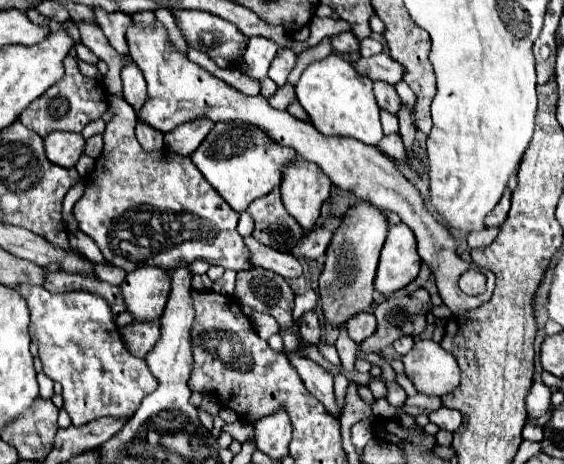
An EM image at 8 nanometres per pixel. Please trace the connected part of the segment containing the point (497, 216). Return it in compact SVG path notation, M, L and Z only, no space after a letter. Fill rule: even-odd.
M506 189L506 193L502 195L502 201L494 207L494 211L486 215L486 227L502 225L502 221L504 221L506 215L508 215L508 209L510 209L510 189Z

